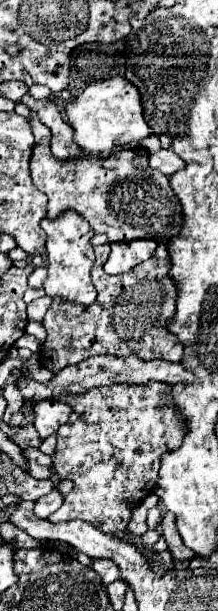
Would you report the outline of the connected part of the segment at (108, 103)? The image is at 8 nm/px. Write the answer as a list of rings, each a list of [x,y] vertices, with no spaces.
[[[111,77],[111,79],[89,83],[77,99],[65,105],[65,115],[75,131],[73,135],[75,143],[83,151],[93,155],[111,151],[117,143],[127,145],[151,135],[151,129],[143,119],[139,91],[125,77]]]

